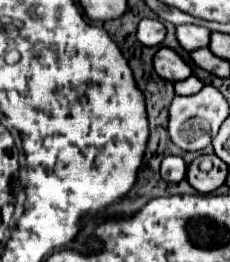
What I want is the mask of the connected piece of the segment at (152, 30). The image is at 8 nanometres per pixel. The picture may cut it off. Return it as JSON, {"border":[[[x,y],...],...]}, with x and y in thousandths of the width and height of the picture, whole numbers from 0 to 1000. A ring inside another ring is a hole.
{"border":[[[617,73],[600,95],[600,156],[661,179],[696,172],[722,141],[722,103],[687,73]]]}

